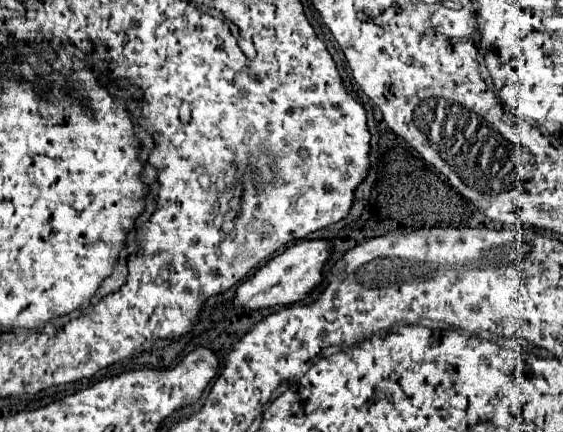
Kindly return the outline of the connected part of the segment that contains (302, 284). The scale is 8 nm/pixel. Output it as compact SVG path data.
M321 239L303 241L293 247L287 247L283 253L275 255L267 261L265 267L261 267L251 279L247 279L239 289L235 291L233 305L245 311L275 307L275 305L291 305L301 301L309 291L315 289L315 285L321 283L321 267L329 259L329 243Z

